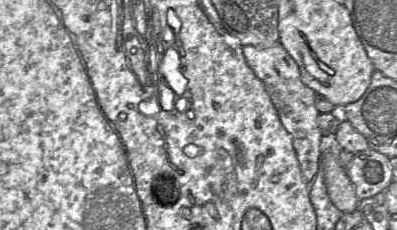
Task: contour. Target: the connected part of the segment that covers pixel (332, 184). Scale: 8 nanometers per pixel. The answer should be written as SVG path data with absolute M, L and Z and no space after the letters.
M324 136L323 144L320 162L329 198L341 213L353 212L359 200L346 169L338 161L338 148Z

